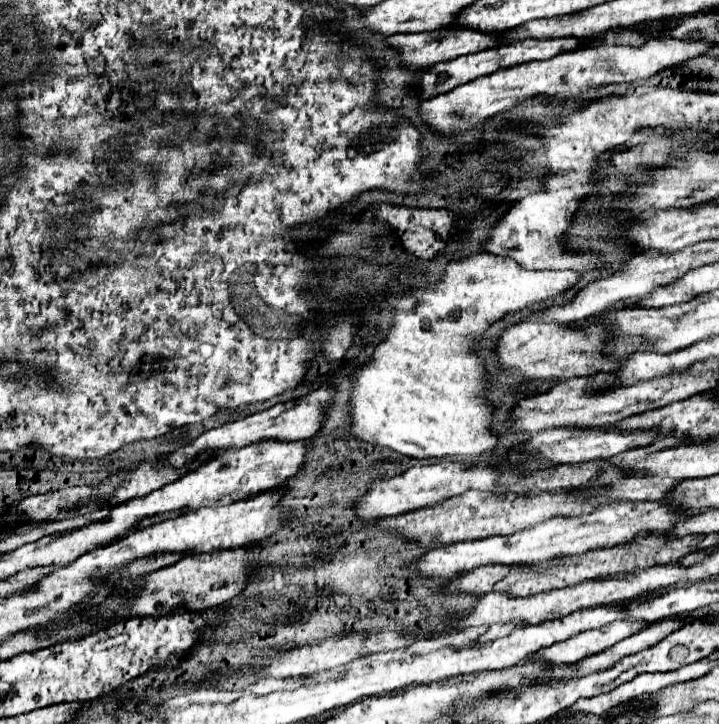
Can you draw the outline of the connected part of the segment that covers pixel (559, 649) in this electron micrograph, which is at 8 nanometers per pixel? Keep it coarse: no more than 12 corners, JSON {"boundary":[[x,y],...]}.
{"boundary":[[614,621],[542,649],[552,663],[576,663],[632,637],[646,621]]}

